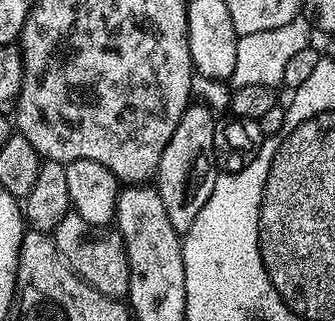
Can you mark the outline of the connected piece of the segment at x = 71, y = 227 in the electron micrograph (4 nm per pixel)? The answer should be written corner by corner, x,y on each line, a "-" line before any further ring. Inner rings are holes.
68,211
58,222
54,233
56,248
68,267
91,288
96,288
102,295
124,298
130,286
130,266
126,258
126,246
120,233
115,230
100,230
97,225
86,222
77,212
-
96,232
100,232
96,236

